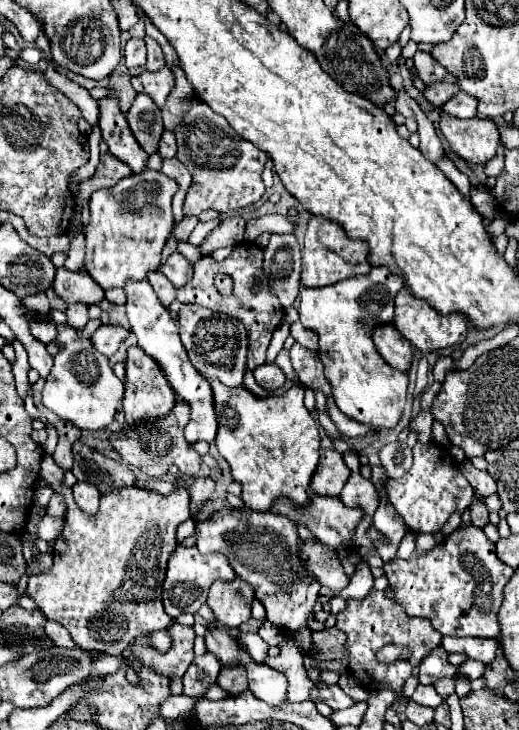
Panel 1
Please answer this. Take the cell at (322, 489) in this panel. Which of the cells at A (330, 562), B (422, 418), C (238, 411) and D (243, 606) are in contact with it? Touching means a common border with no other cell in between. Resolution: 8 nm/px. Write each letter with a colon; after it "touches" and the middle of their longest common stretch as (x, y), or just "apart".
A: apart
B: apart
C: touches (314, 471)
D: apart

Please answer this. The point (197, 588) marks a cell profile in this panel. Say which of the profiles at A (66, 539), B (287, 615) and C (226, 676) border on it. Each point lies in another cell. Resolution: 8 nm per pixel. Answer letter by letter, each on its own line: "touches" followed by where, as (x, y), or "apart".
A: touches (162, 584)
B: touches (219, 554)
C: apart

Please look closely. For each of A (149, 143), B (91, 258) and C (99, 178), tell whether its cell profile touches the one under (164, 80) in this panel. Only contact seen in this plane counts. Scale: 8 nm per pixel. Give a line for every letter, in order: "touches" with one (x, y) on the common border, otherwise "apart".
A: touches (151, 98)
B: apart
C: apart

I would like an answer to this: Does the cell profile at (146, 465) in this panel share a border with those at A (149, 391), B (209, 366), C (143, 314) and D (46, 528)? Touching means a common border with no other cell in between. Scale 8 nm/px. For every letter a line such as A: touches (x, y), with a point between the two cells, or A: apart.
A: touches (153, 418)
B: apart
C: touches (188, 418)
D: apart

